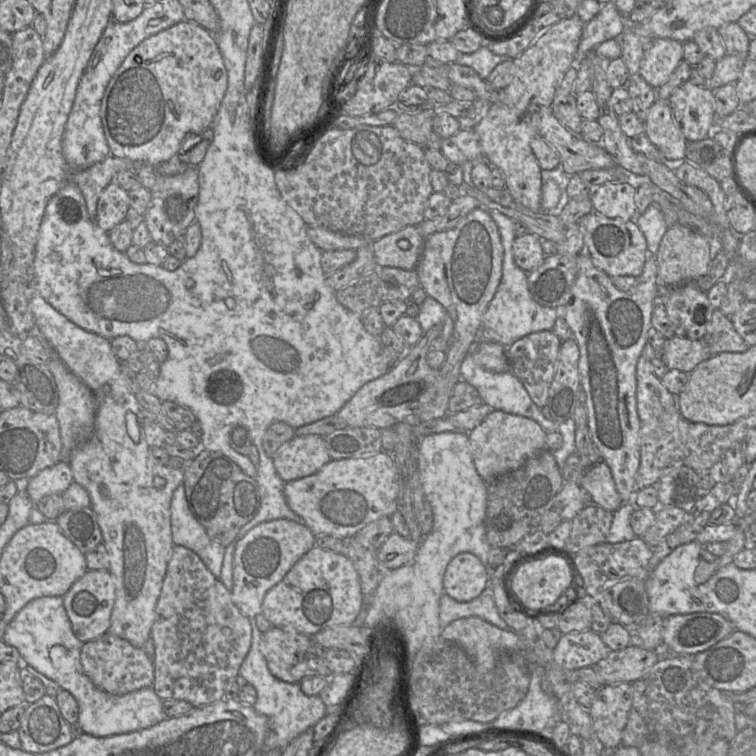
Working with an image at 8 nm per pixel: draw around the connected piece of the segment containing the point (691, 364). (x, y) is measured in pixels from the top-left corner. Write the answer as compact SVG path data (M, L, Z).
M674 336L665 340L661 360L668 369L691 373L698 364L711 356L703 339L689 340Z

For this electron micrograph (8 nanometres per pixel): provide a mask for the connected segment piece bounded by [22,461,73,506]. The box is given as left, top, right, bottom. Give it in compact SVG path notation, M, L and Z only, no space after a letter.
M60 461L28 479L22 488L35 506L45 496L62 494L72 482L73 474L69 462Z

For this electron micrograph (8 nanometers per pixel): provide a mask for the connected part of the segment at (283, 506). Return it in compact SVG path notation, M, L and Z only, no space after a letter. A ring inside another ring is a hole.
M266 455L261 464L258 456L255 480L260 493L258 511L248 523L240 528L234 540L240 536L245 536L248 531L262 522L288 519L303 523L302 518L294 513L286 502L284 494L285 482L277 474L272 458Z

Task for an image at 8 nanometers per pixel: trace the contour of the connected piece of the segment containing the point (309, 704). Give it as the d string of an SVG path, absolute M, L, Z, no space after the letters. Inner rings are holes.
M255 618L249 619L252 629L251 647L241 664L239 675L245 678L257 692L257 700L253 705L255 711L268 718L268 734L264 740L263 751L283 750L301 733L313 728L327 714L327 707L319 695L304 694L299 683L284 682L272 675L261 652L263 633L258 629Z

